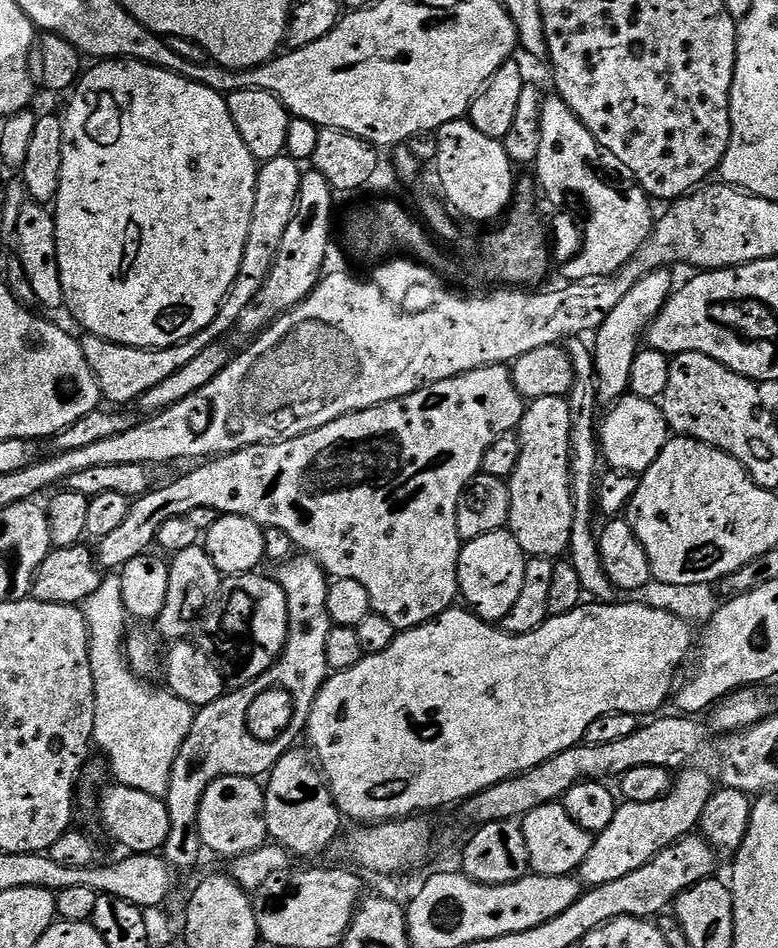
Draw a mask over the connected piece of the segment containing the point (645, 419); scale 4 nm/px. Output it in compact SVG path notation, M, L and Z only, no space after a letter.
M627 394L607 409L608 417L603 417L598 428L598 445L603 459L608 459L607 467L618 472L643 474L658 458L670 439L670 429L659 403L643 400Z

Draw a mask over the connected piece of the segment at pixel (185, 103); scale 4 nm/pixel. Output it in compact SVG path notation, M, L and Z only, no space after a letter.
M108 58L97 64L100 64L97 68L89 72L87 69L81 75L71 93L73 96L68 104L68 113L62 116L62 178L54 201L54 215L64 308L72 311L73 318L84 327L85 333L103 340L131 348L172 348L197 336L206 330L206 326L210 326L210 322L214 322L236 281L254 214L258 161L250 154L246 142L242 142L242 134L238 134L238 126L234 126L227 99L221 93L140 60Z

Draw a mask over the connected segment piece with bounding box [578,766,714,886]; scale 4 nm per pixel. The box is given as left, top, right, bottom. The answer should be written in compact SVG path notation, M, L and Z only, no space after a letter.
M685 767L675 777L671 792L667 792L661 800L641 804L624 802L617 807L614 822L610 822L610 826L593 839L590 854L586 854L580 863L578 876L585 885L595 886L623 878L630 874L630 870L638 870L650 862L654 854L669 848L699 825L700 815L712 796L714 784L708 781L706 773L692 767Z

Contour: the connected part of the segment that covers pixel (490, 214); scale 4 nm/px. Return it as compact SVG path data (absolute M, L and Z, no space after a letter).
M467 119L455 120L442 126L435 133L436 172L444 187L443 199L453 209L457 208L472 220L492 220L503 217L512 202L514 187L514 165L506 154L503 143L494 138L486 138Z

